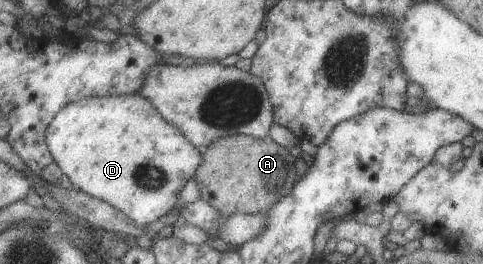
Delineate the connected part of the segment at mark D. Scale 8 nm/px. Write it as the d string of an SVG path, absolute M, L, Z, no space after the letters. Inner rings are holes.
M139 93L87 97L68 103L49 124L47 142L53 158L75 187L113 204L137 226L147 226L176 209L183 186L196 176L204 160L199 148L177 126L167 122L153 102Z

